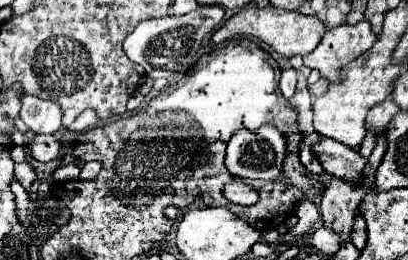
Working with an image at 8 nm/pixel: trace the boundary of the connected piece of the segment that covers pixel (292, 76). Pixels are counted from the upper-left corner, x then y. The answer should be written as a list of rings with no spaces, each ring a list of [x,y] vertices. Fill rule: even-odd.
[[[286,68],[282,70],[282,76],[280,76],[280,84],[284,86],[284,98],[290,100],[294,96],[294,90],[296,90],[296,72],[292,68]]]

